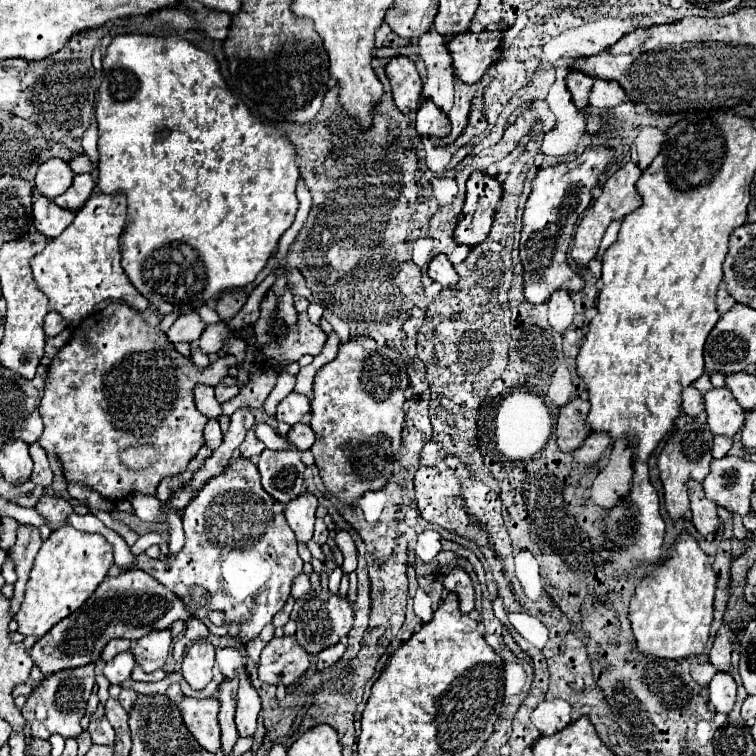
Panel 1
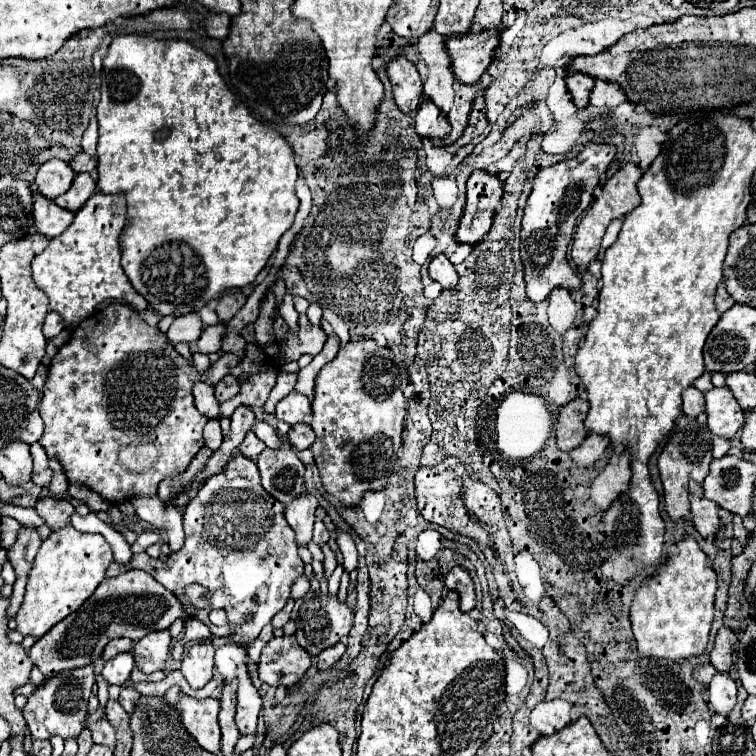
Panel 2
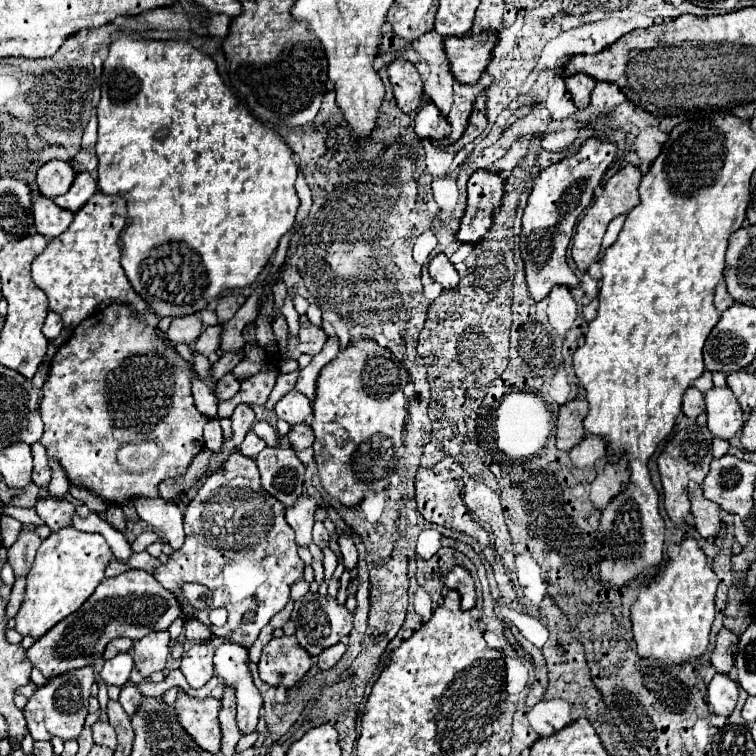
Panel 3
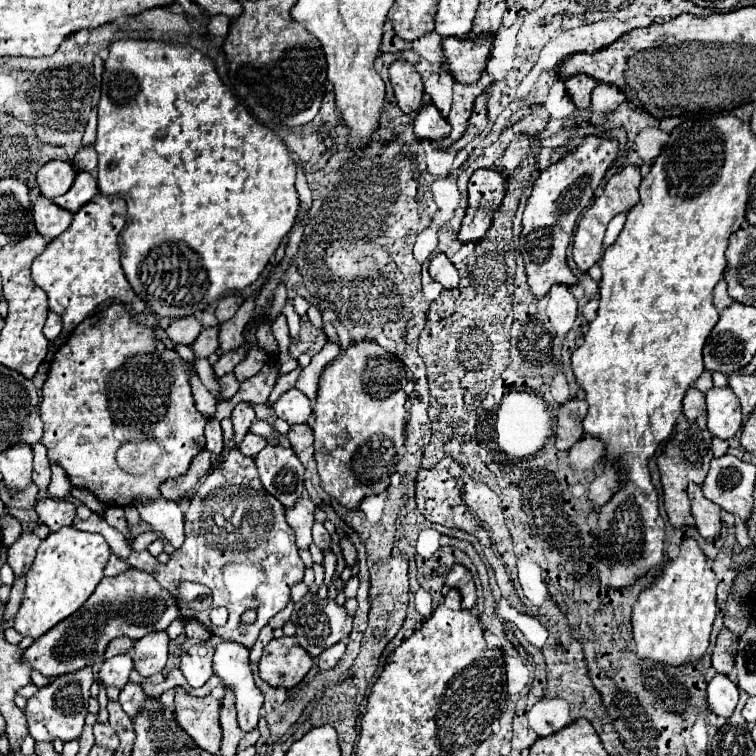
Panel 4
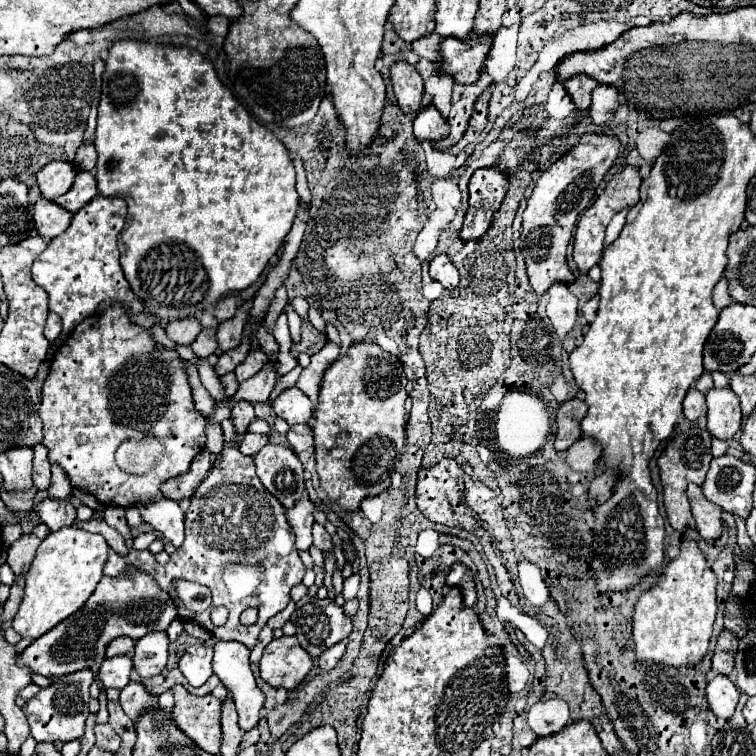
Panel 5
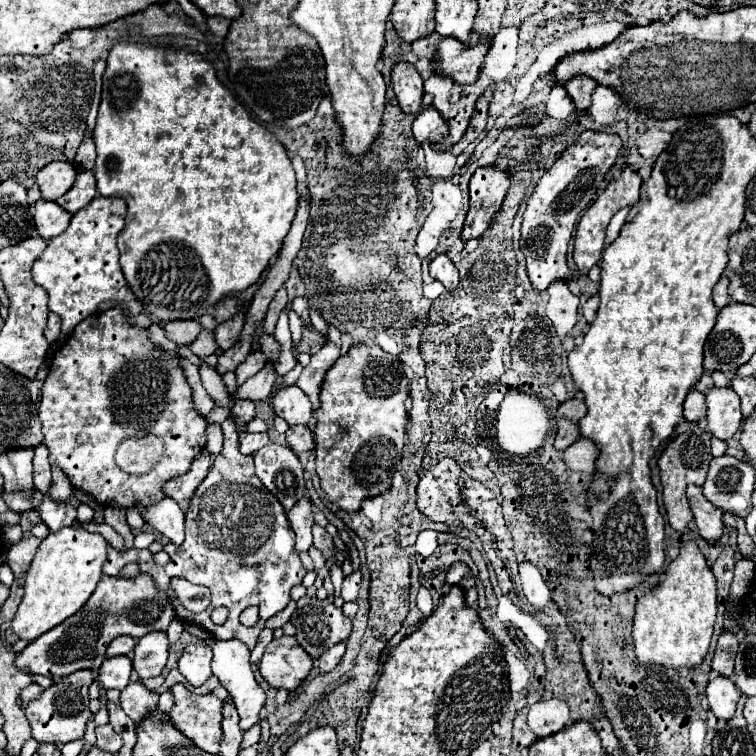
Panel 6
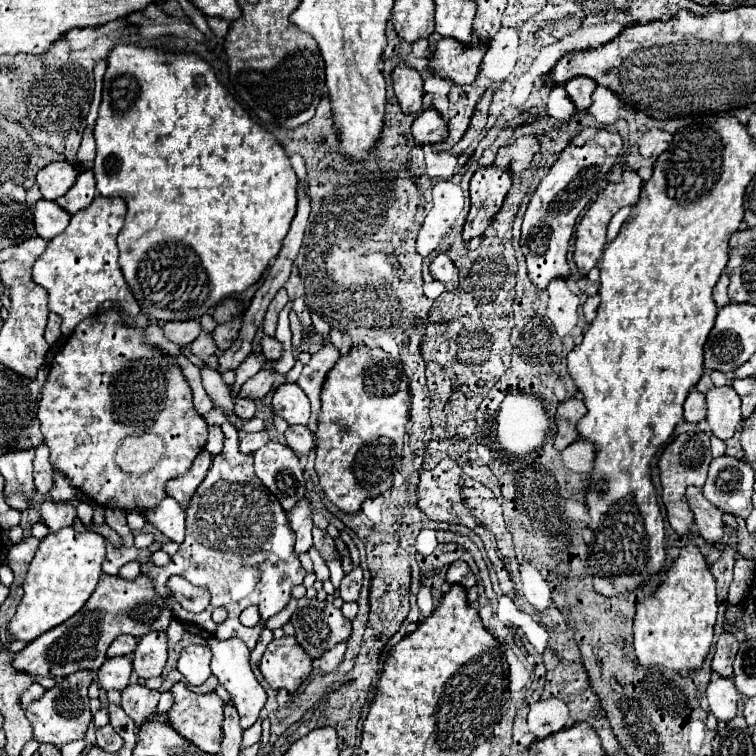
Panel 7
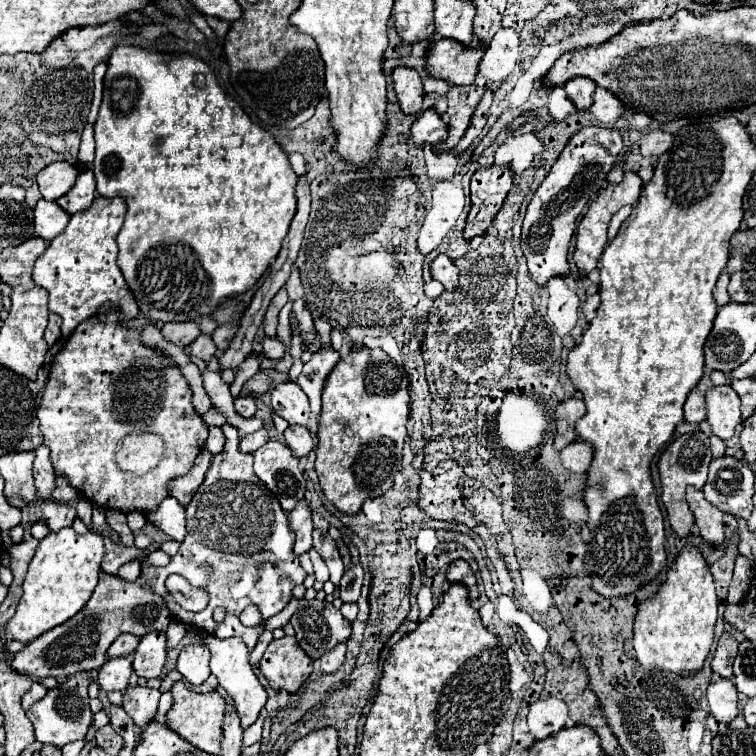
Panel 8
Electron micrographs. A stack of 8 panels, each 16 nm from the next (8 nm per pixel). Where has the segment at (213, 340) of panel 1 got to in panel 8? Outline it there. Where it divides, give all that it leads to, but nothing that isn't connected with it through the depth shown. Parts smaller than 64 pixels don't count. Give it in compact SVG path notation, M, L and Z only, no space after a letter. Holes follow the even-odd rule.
M200 334L192 344L190 344L190 352L192 356L208 362L210 356L214 356L214 342L212 342L212 336L208 334Z

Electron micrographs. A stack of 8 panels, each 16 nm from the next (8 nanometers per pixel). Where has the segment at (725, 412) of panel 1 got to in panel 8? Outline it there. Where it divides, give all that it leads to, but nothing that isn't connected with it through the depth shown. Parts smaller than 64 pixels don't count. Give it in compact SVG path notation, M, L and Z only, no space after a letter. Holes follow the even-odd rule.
M714 386L706 392L706 410L708 424L712 434L728 440L734 436L736 426L742 422L740 418L740 398L732 390L732 386Z

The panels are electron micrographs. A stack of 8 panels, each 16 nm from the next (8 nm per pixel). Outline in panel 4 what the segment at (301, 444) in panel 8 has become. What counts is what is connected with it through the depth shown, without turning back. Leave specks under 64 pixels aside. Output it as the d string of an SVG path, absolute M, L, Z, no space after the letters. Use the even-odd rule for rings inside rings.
M308 424L290 426L290 432L286 436L288 436L294 452L302 452L314 444L314 434L312 434L312 428Z

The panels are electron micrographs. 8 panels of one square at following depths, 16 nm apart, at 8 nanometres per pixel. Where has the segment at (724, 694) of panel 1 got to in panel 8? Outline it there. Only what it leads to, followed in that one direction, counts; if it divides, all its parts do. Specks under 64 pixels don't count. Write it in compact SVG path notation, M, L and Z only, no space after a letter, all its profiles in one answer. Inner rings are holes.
M716 680L710 682L708 686L708 706L710 706L710 714L718 720L718 722L732 722L738 714L738 690L734 686L732 680Z

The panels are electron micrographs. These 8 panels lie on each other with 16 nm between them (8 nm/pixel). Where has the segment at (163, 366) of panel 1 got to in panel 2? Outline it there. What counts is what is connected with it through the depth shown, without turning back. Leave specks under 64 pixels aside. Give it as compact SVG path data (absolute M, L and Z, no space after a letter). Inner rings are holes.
M110 304L100 314L92 314L76 326L68 344L64 344L54 356L40 402L40 416L44 420L44 434L38 440L48 456L56 456L64 468L68 482L82 482L90 490L98 492L104 500L118 504L134 494L156 496L160 480L180 474L188 468L190 460L204 446L202 430L208 418L194 406L192 386L196 382L218 384L230 368L238 364L234 354L220 356L210 368L200 374L194 364L182 358L168 342L166 334L148 326L138 312L126 304ZM152 442L158 446L160 456L152 468L144 472L130 472L118 462L118 452L130 444Z

